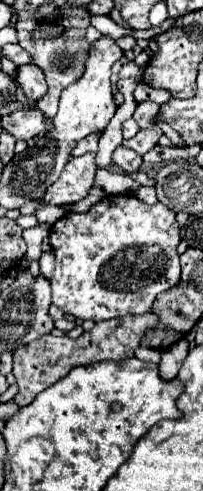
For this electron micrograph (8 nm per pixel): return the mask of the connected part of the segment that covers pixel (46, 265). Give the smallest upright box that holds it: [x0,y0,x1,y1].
[39,251,55,279]

